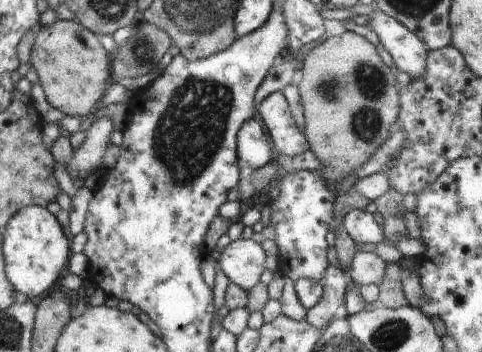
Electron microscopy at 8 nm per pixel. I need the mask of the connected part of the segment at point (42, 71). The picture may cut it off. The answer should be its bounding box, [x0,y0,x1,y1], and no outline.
[30,19,111,116]

